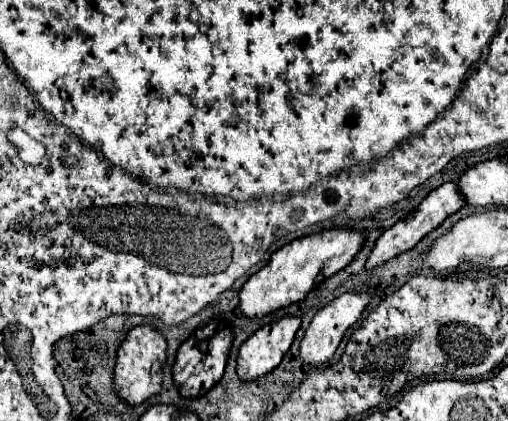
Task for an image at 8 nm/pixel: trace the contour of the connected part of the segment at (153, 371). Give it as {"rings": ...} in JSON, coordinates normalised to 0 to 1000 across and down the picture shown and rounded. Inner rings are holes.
{"rings":[[[276,772],[276,777],[256,781],[252,800],[244,805],[232,834],[232,862],[224,881],[228,886],[224,919],[236,948],[248,948],[256,962],[272,962],[319,924],[319,895],[323,895],[319,867],[327,862],[327,824],[331,815],[307,777]]]}

